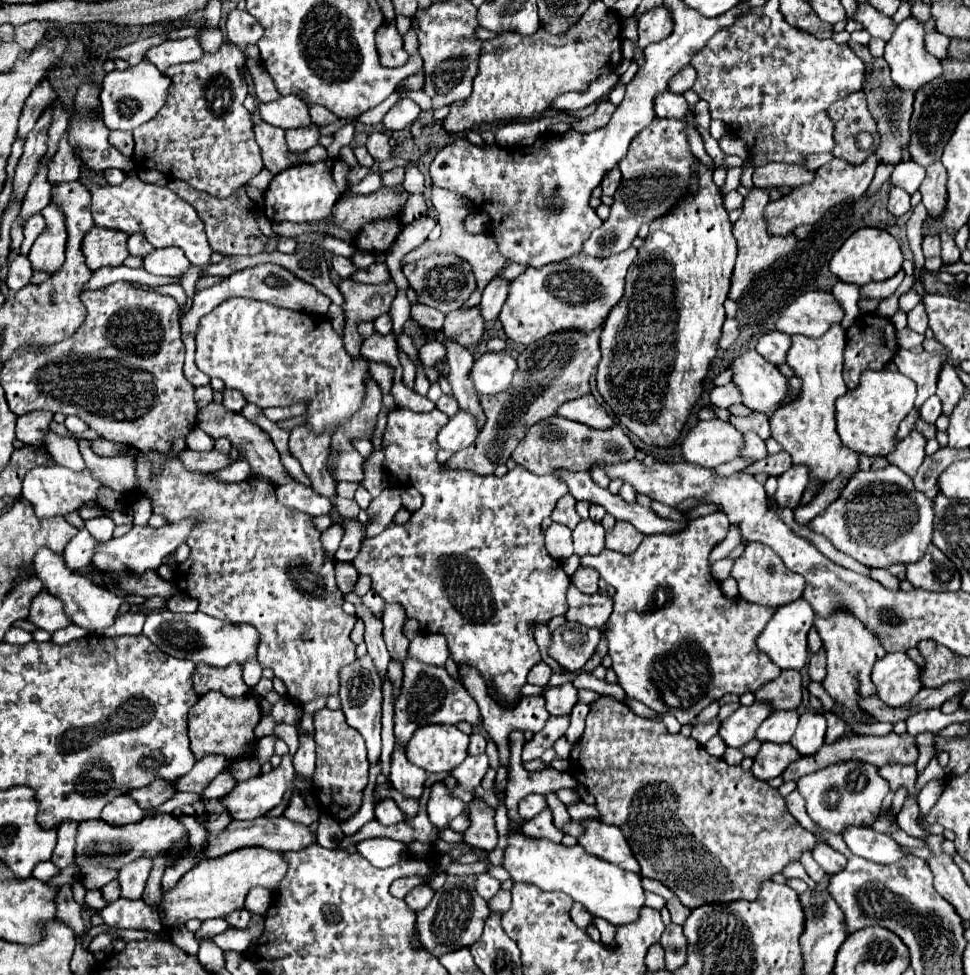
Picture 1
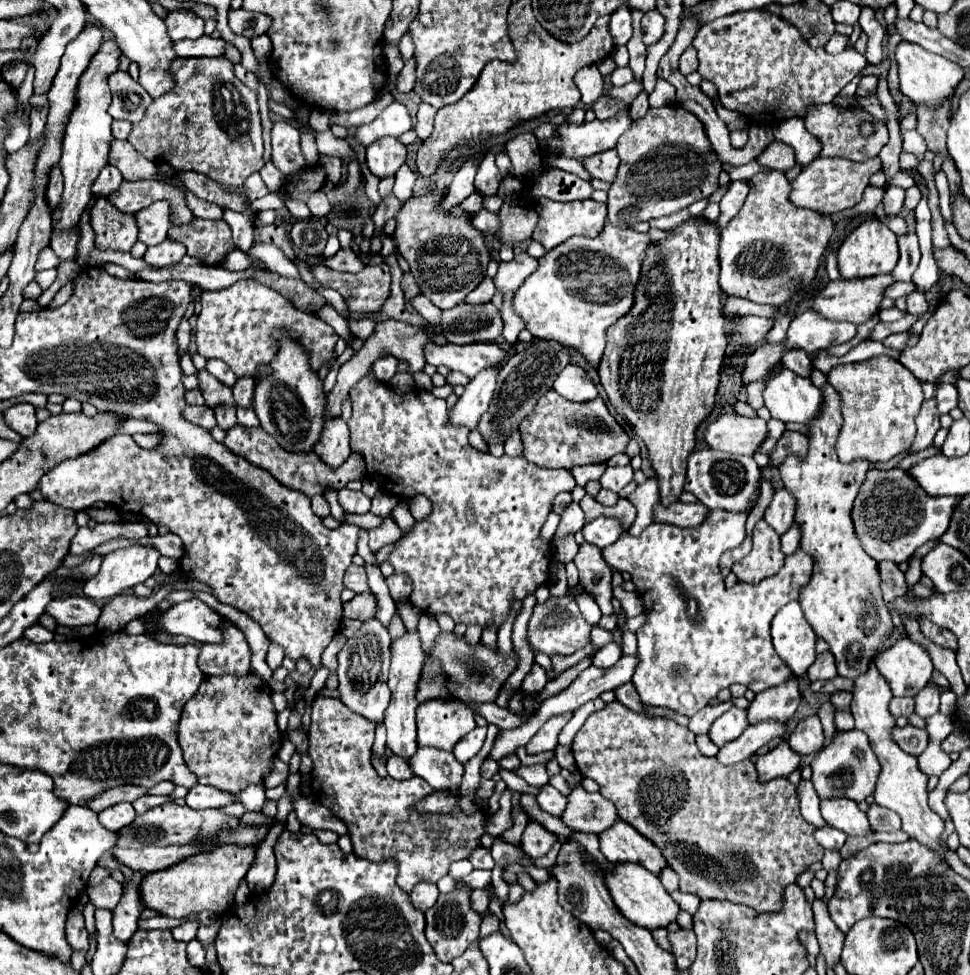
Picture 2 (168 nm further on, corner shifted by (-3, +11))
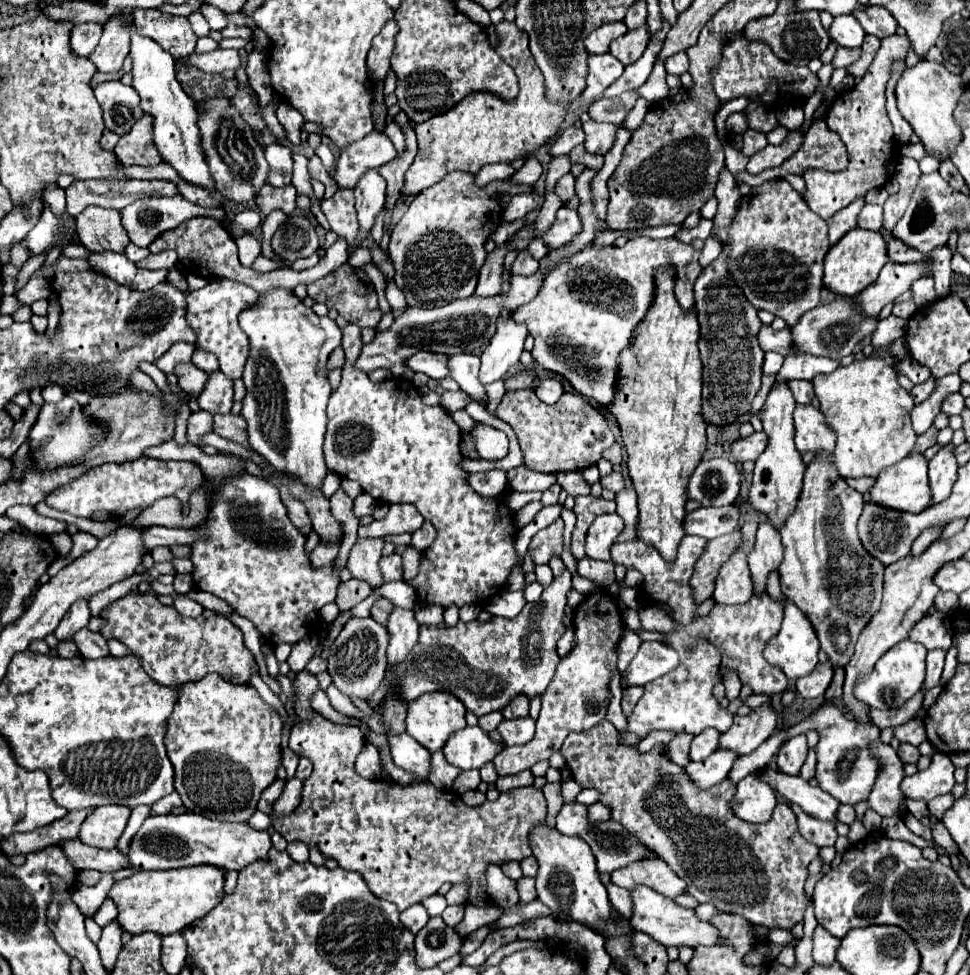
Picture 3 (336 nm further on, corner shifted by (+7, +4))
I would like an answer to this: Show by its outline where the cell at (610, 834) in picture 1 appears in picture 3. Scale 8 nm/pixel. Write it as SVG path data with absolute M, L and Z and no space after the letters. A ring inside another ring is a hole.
M650 858L650 860L640 860L636 864L628 864L626 868L612 872L612 882L620 888L626 888L628 892L632 892L638 884L642 884L656 890L658 894L666 898L676 898L686 892L686 882L680 880L670 870L670 866L660 858Z

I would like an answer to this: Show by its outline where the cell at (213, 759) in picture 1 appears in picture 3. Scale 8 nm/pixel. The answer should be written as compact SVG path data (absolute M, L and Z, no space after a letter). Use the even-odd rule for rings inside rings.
M126 806L94 808L90 816L86 816L86 820L82 822L78 840L88 846L112 850L118 842L118 836L126 828L126 820L130 818L130 812L132 810Z

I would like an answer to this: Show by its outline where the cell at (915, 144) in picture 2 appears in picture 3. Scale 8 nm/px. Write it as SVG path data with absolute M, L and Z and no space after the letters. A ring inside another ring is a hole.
M932 276L928 278L920 278L912 284L912 292L914 292L914 302L918 308L924 308L928 304L932 304L936 300L936 290L934 290L934 280Z

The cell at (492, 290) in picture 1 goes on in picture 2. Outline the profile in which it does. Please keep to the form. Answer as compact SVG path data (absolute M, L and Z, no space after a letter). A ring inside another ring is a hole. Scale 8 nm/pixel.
M524 251L516 253L514 259L508 263L498 261L498 273L494 277L494 285L496 285L498 293L502 293L502 295L514 293L536 267L538 267L538 261Z

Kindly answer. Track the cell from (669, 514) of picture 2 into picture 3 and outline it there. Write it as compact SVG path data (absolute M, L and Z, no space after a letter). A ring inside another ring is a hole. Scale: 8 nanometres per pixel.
M722 506L722 508L698 508L694 512L690 512L684 520L684 528L686 534L694 534L694 536L702 536L706 540L718 538L722 534L730 534L740 526L740 510L730 506Z

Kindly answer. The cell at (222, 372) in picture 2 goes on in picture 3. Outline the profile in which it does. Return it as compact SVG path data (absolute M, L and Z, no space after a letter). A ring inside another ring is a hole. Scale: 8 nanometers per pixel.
M196 348L194 354L192 354L192 362L202 368L204 372L212 374L218 370L218 358L212 354L212 352L202 352L202 348Z

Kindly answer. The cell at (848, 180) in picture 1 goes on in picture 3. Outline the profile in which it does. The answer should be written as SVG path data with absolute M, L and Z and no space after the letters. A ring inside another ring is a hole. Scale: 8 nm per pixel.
M888 36L882 40L882 46L866 70L860 84L844 90L830 106L826 114L826 124L830 130L834 130L840 138L844 138L844 144L848 148L848 168L842 172L822 172L822 170L806 170L806 204L824 220L834 216L838 210L852 204L856 198L864 198L870 190L884 186L896 172L896 140L892 132L890 118L886 114L886 84L890 80L892 64L898 60L906 60L910 48L910 40L906 36Z

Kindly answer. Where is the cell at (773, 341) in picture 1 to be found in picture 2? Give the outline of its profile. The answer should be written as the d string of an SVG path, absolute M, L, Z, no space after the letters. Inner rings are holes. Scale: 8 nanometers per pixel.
M792 347L792 349L784 349L782 365L784 365L786 369L796 371L796 373L802 375L802 377L808 377L808 375L810 375L810 369L812 369L806 351L804 351L804 349L796 349L796 347Z

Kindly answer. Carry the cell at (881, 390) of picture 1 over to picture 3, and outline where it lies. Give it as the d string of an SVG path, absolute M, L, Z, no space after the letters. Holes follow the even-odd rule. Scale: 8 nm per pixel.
M882 358L854 360L850 366L838 366L830 374L818 374L812 382L820 410L838 436L834 466L842 478L876 478L882 468L912 452L916 442L916 432L910 424L914 402L898 384L894 368Z

